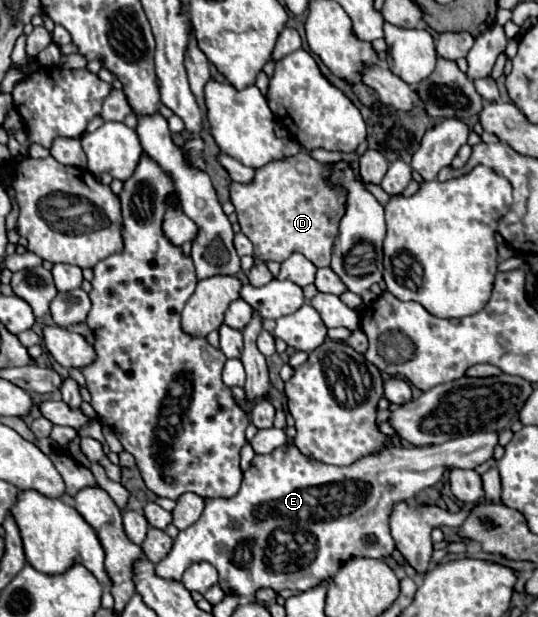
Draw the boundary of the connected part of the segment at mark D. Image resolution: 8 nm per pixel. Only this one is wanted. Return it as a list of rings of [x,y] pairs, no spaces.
[[[300,151],[300,155],[292,159],[256,169],[256,179],[250,185],[230,185],[232,205],[236,207],[242,233],[254,245],[254,257],[282,263],[292,253],[302,253],[316,267],[330,265],[338,223],[344,215],[344,195],[324,183],[326,173],[326,165],[314,161],[306,151]]]

